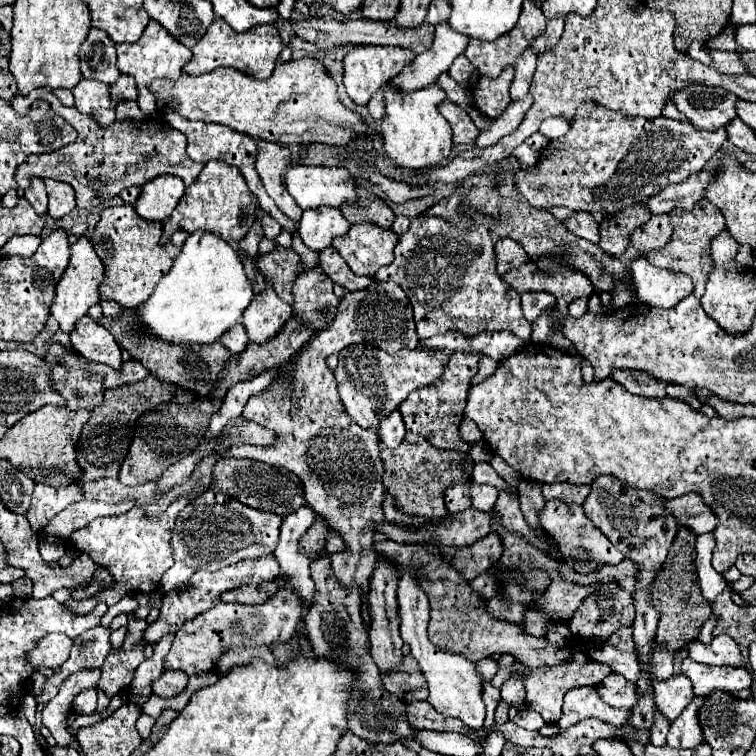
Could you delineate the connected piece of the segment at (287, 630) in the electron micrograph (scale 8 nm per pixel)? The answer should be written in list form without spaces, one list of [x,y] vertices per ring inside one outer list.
[[[280,578],[276,580],[280,584],[278,594],[274,594],[266,604],[260,606],[246,606],[246,604],[224,604],[224,602],[216,602],[214,608],[210,608],[208,612],[198,614],[196,618],[184,622],[184,626],[176,632],[176,638],[172,642],[172,648],[168,652],[168,668],[166,668],[166,660],[164,667],[166,670],[182,670],[186,674],[200,674],[200,672],[212,672],[216,670],[216,662],[220,660],[220,654],[224,654],[224,650],[232,650],[232,646],[270,646],[274,642],[288,642],[288,638],[292,638],[292,634],[296,632],[298,622],[302,620],[302,604],[298,600],[298,596],[290,590],[286,590],[280,582]]]

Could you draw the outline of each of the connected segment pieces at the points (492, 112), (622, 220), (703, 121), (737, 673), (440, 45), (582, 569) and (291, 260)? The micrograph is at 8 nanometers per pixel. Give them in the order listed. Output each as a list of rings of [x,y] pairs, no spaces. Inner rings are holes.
[[[508,66],[498,78],[486,78],[482,76],[478,84],[472,90],[474,104],[482,114],[488,118],[496,118],[502,114],[502,110],[510,104],[510,82],[514,78],[514,68]]]
[[[634,204],[610,218],[602,218],[598,224],[600,224],[600,242],[598,246],[608,254],[608,256],[622,256],[628,248],[628,240],[630,240],[630,234],[636,230],[636,228],[642,228],[638,222],[644,220],[644,224],[650,220],[652,212],[648,210],[648,206],[644,204]]]
[[[692,84],[688,88],[684,88],[682,92],[676,92],[674,96],[670,96],[670,100],[676,102],[676,108],[688,116],[690,124],[700,128],[700,130],[718,130],[722,126],[726,126],[732,118],[736,118],[736,94],[728,94],[728,90],[724,88],[708,88],[708,86],[700,86],[700,84]]]
[[[684,658],[682,674],[692,682],[694,694],[698,698],[706,698],[708,694],[720,690],[726,694],[734,694],[742,688],[752,686],[752,676],[746,668],[730,668],[730,666],[706,666],[694,662],[692,658]]]
[[[446,22],[438,24],[432,48],[428,48],[424,54],[418,54],[414,62],[410,62],[398,76],[390,80],[390,84],[400,92],[412,92],[430,86],[440,74],[448,72],[448,66],[466,50],[466,46],[468,36],[454,32]]]
[[[550,500],[550,502],[546,502],[544,510],[540,512],[540,522],[542,522],[542,528],[556,540],[562,560],[568,564],[570,570],[574,570],[578,574],[592,574],[604,564],[616,566],[624,560],[622,552],[616,550],[616,546],[604,534],[600,534],[600,530],[584,514],[582,506],[576,506],[576,504],[570,506],[560,500]]]
[[[276,246],[272,252],[258,256],[256,266],[260,274],[272,284],[276,294],[292,304],[292,284],[298,274],[302,274],[306,268],[302,266],[300,256],[292,248]]]

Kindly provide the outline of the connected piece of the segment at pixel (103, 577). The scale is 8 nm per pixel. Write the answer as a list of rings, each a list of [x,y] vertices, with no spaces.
[[[98,570],[94,580],[88,584],[88,586],[80,586],[80,588],[74,588],[72,590],[72,598],[74,600],[84,600],[84,598],[94,598],[100,590],[112,586],[112,582],[116,582],[112,578],[112,574],[108,574],[108,570]]]

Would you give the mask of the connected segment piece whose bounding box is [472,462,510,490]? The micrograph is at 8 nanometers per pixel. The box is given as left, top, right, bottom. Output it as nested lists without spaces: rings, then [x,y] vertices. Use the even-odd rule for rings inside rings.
[[[482,462],[482,464],[476,464],[474,466],[474,472],[472,472],[472,480],[474,482],[484,482],[484,484],[492,484],[494,488],[498,488],[498,490],[510,490],[510,486],[496,474],[496,470],[490,466],[490,464],[486,464],[486,462]]]

